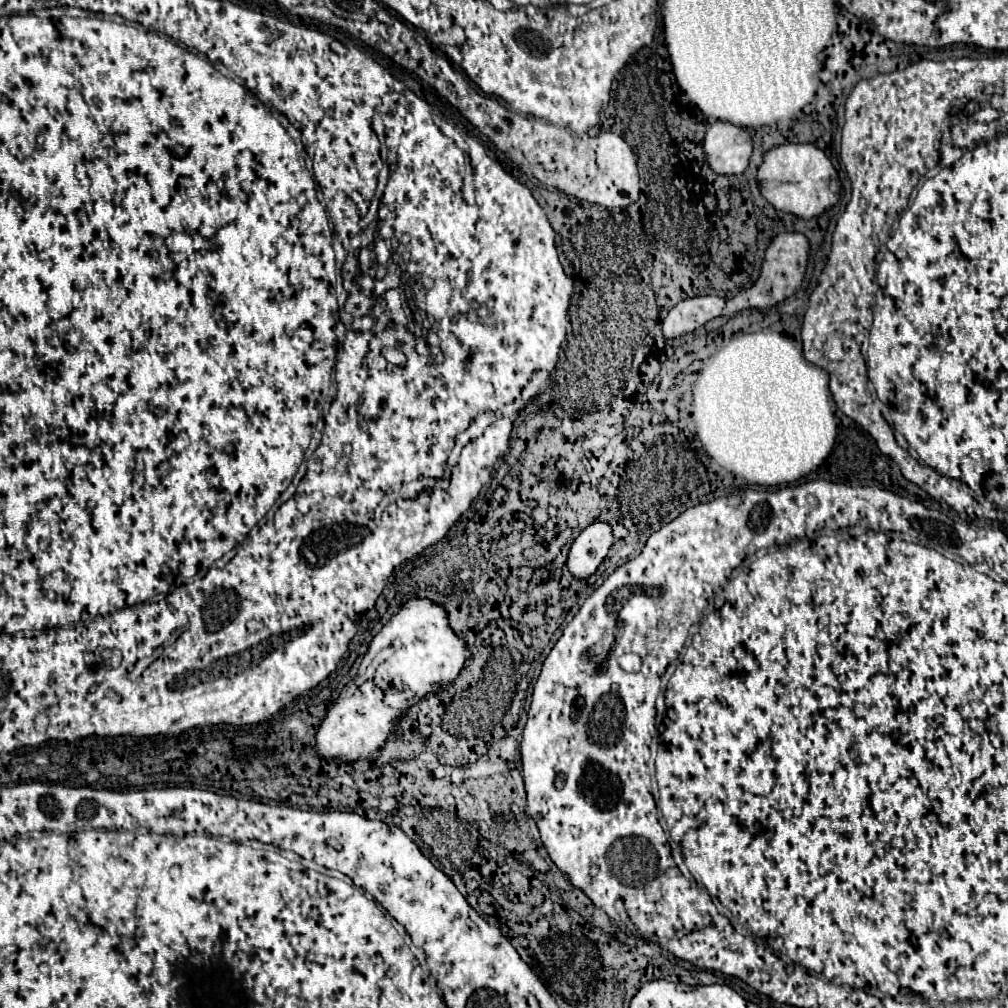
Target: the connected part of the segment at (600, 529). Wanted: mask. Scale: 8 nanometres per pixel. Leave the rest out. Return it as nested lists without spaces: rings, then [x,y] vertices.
[[[592,521],[580,531],[580,535],[572,543],[568,555],[570,573],[580,579],[594,575],[612,545],[614,545],[612,525],[608,521]]]

